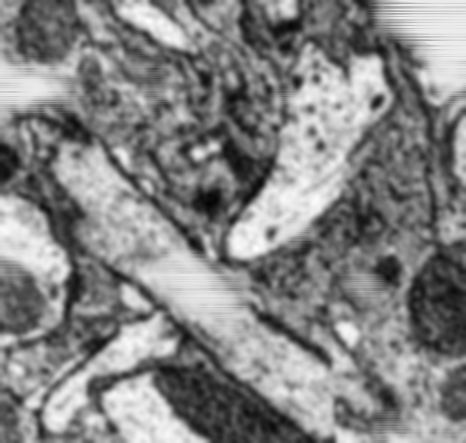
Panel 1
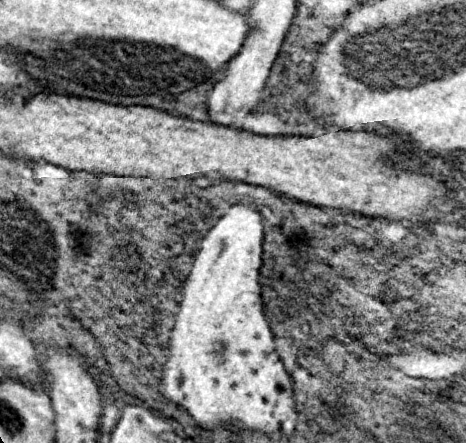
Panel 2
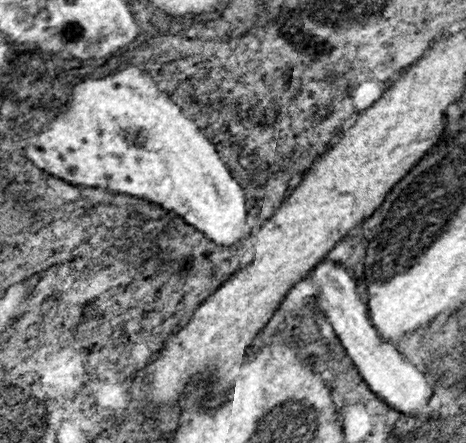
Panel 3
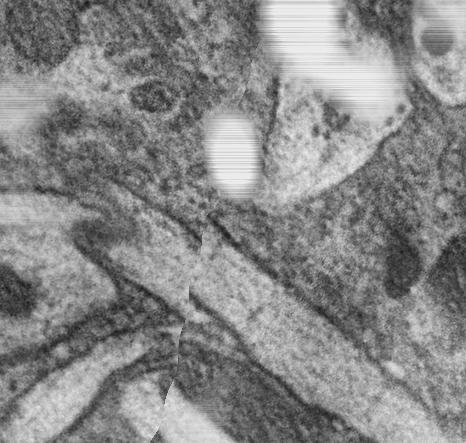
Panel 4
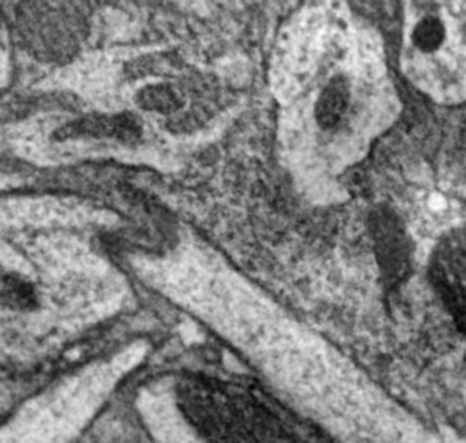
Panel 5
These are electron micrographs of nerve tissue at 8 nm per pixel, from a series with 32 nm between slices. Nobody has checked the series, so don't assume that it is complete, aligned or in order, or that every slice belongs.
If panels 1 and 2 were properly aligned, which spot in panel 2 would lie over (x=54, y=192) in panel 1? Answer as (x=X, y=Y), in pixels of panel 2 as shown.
(x=430, y=168)

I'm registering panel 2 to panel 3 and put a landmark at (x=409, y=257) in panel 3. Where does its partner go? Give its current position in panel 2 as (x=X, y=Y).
(x=164, y=52)

